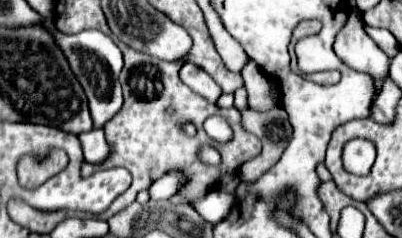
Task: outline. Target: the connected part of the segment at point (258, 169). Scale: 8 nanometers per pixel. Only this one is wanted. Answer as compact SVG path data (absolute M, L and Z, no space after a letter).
M280 104L274 108L260 112L250 106L246 106L242 112L242 128L254 136L260 138L262 142L262 154L256 156L254 160L248 160L240 166L238 178L252 182L258 180L270 166L278 162L282 152L286 150L292 134L292 126L288 120L288 114L282 110Z

